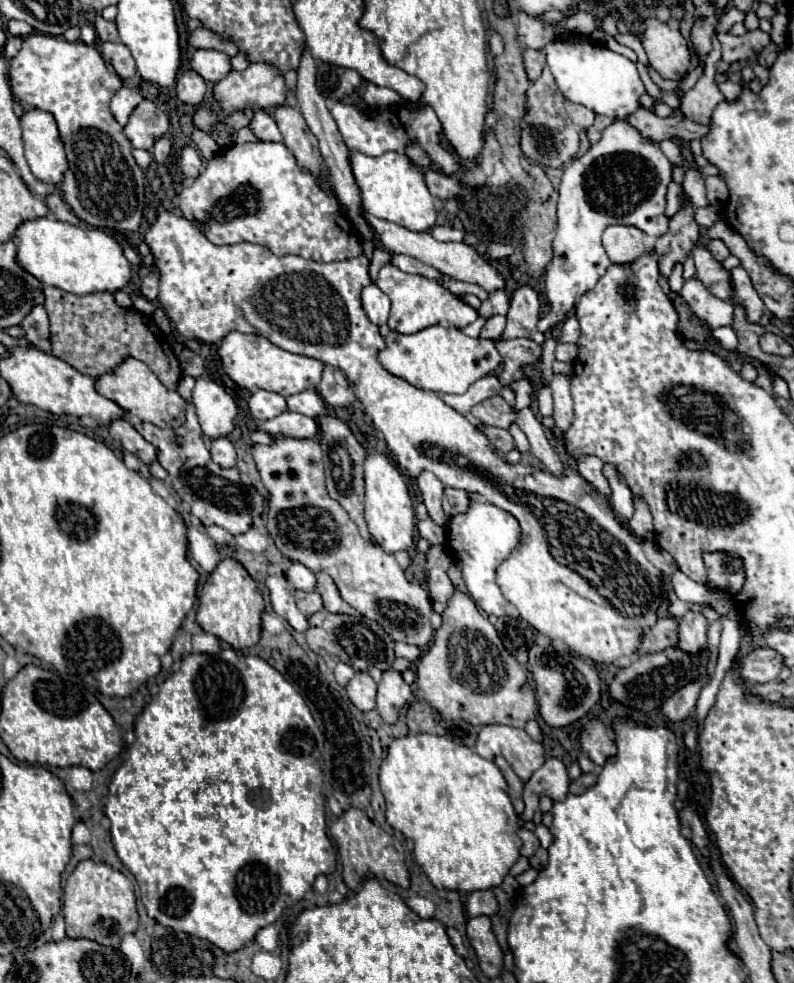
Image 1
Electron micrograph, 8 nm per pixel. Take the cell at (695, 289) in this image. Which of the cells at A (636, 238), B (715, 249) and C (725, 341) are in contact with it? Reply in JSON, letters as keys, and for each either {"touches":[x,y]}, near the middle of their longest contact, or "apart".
{"A":"apart","B":"apart","C":{"touches":[721,326]}}

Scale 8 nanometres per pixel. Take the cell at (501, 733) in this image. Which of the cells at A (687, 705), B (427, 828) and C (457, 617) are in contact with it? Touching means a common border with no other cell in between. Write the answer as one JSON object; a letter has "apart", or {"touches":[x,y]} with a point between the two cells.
{"A":"apart","B":{"touches":[481,755]},"C":{"touches":[502,723]}}

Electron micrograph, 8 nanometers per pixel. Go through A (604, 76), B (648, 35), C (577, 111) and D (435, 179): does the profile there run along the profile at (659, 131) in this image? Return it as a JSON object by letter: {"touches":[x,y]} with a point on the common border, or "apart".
{"A":{"touches":[633,112]},"B":"apart","C":"apart","D":"apart"}

